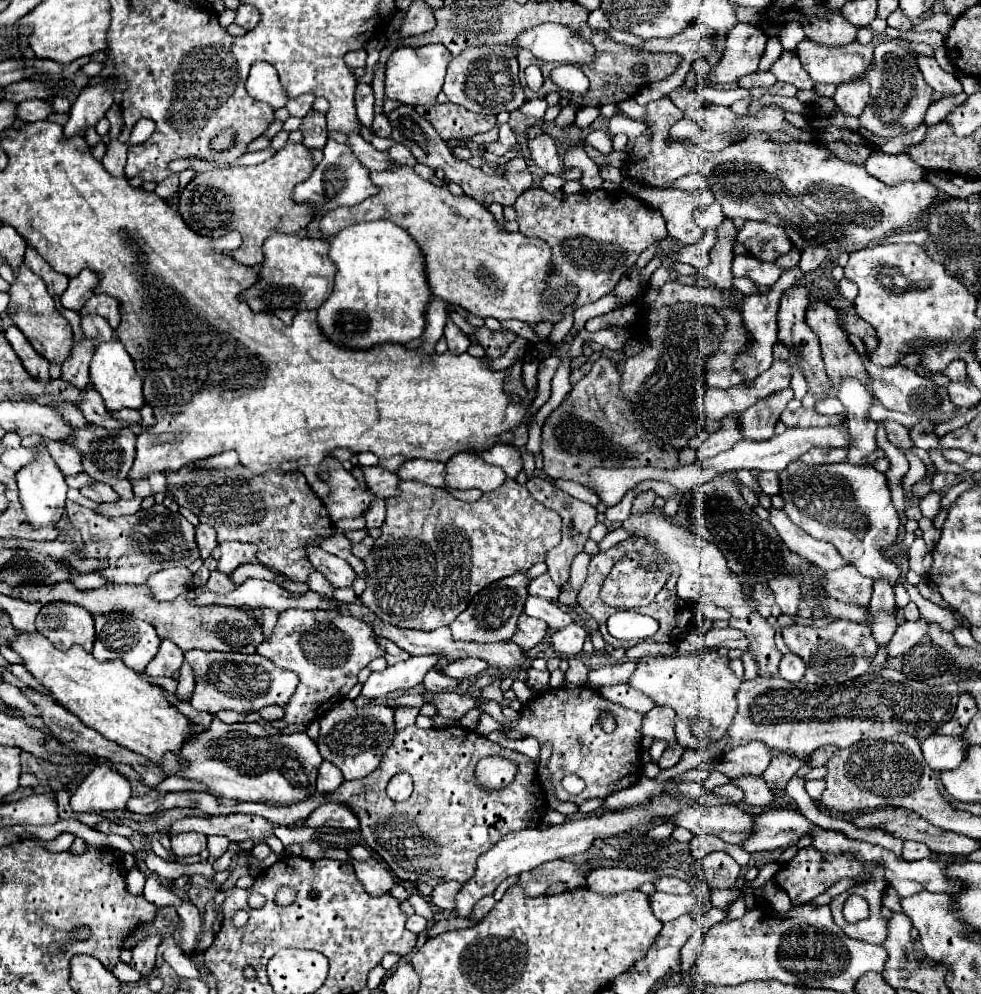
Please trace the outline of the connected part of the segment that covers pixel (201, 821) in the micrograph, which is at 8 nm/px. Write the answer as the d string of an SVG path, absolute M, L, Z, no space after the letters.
M203 816L203 818L183 818L177 820L171 828L173 834L181 832L201 832L201 834L221 834L229 840L247 840L247 838L263 838L273 834L273 824L259 816Z

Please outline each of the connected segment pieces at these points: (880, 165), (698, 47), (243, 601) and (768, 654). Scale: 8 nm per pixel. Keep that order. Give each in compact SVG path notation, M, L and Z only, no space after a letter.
M873 152L865 160L865 170L881 180L887 186L895 186L899 182L917 182L925 178L925 170L913 162L907 154L885 154L885 152Z
M691 24L681 34L675 34L671 38L647 40L643 46L637 46L637 50L673 52L679 54L687 64L693 64L697 58L707 58L707 62L713 66L721 58L719 50L715 48L717 36L719 32L707 28L705 24Z
M245 580L235 592L225 594L225 598L217 598L217 594L201 594L197 598L199 606L207 606L213 602L221 602L225 606L255 606L255 608L271 608L275 612L283 612L289 608L301 608L301 610L335 610L343 616L353 616L341 602L333 604L325 600L317 592L307 594L289 594L285 588L281 588L275 582L265 580Z
M753 612L745 620L729 618L731 628L739 628L749 640L749 652L755 656L759 666L759 676L769 678L777 674L777 662L781 660L781 652L775 646L775 628L767 624L767 620Z

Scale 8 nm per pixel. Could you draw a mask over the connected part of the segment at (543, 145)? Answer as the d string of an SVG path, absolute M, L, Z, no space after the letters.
M541 134L537 138L527 138L527 146L531 152L531 158L539 168L543 168L549 174L563 174L567 180L581 180L583 172L581 170L565 170L559 162L559 152L557 152L557 142L549 134Z

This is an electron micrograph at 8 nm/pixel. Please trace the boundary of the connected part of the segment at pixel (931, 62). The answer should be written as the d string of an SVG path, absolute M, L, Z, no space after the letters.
M919 56L917 64L919 64L919 70L921 70L925 82L929 82L929 86L931 86L935 92L939 92L939 94L943 94L943 96L947 96L947 94L949 94L949 96L957 96L957 94L963 92L963 86L961 86L961 82L957 80L957 76L951 74L951 72L945 72L945 70L935 62L935 58Z

